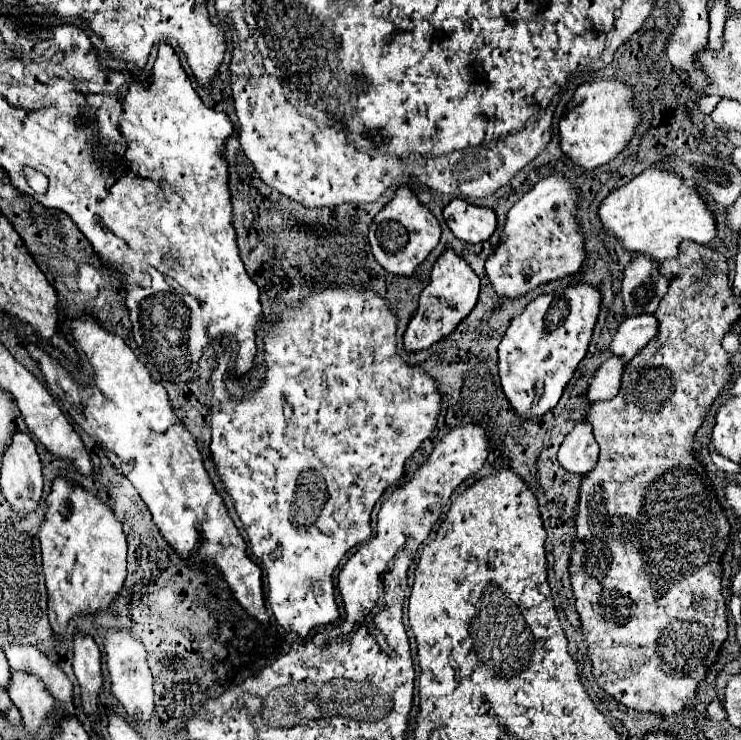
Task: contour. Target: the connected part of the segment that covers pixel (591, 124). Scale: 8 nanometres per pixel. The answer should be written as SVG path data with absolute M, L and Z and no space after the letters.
M615 80L581 84L559 120L559 146L563 154L581 170L595 170L611 162L631 140L641 114L633 108L631 90Z

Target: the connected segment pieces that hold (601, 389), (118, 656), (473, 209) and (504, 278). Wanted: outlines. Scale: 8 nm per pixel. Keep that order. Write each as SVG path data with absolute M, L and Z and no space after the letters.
M609 358L599 366L599 370L593 376L593 382L587 390L587 400L589 402L599 402L599 400L611 400L621 386L621 374L623 374L625 362L621 358Z
M109 630L105 636L105 652L107 652L107 670L111 676L111 694L125 708L127 716L137 724L147 724L155 716L155 700L153 700L153 678L147 666L147 654L143 644L133 638L127 630Z
M459 198L451 200L445 206L443 218L445 218L447 226L451 228L451 232L467 244L483 242L485 238L489 238L493 234L493 230L497 226L495 212L491 208L473 206Z
M549 176L511 206L501 240L485 262L487 278L497 296L513 300L541 284L579 272L585 250L573 216L577 198L579 194L563 176Z

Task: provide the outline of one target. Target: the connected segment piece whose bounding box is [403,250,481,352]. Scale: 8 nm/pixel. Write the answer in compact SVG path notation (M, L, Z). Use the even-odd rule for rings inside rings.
M447 250L435 262L433 272L431 272L431 282L421 292L419 308L403 334L405 350L419 352L419 350L425 350L425 348L433 346L435 342L443 340L445 336L449 336L461 324L461 320L467 318L471 314L471 310L475 308L477 296L479 296L479 284L481 282L477 278L477 274L471 270L471 266L465 260L461 260L457 254Z

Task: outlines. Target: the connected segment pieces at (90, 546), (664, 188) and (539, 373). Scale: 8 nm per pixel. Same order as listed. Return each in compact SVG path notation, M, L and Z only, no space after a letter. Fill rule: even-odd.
M57 478L53 482L53 490L47 496L47 512L39 532L39 540L43 552L43 574L45 574L47 596L49 596L49 624L53 634L59 636L67 630L71 618L95 614L107 610L113 604L127 576L127 562L125 562L127 540L121 530L121 524L113 516L113 510L105 502L101 502L93 494L85 492L83 488L63 478Z
M659 166L647 168L629 184L613 190L601 202L597 216L603 230L613 234L625 250L645 254L659 264L667 258L677 258L677 248L683 240L707 244L715 236L715 220L697 190Z
M575 284L535 298L523 314L513 318L499 344L499 378L509 406L519 418L535 420L557 406L565 384L587 354L599 302L597 288Z

